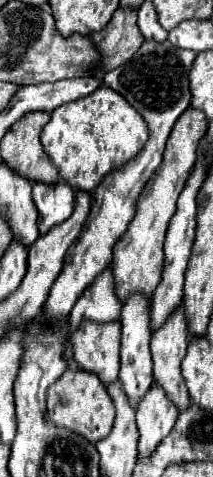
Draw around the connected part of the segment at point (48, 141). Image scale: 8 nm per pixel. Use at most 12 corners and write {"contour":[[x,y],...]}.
{"contour":[[108,86],[42,130],[60,176],[92,192],[148,140]]}

